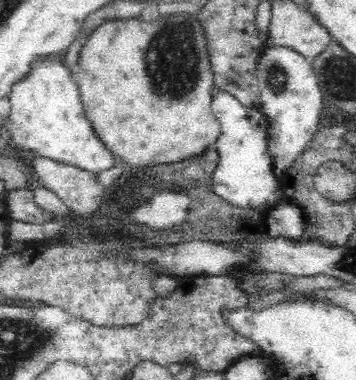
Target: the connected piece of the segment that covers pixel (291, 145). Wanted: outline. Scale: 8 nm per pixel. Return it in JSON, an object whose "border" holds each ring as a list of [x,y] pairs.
{"border":[[[284,45],[265,47],[257,62],[260,89],[259,110],[269,122],[269,155],[272,157],[273,173],[282,177],[292,166],[295,158],[309,145],[318,127],[322,112],[322,94],[311,59]]]}

